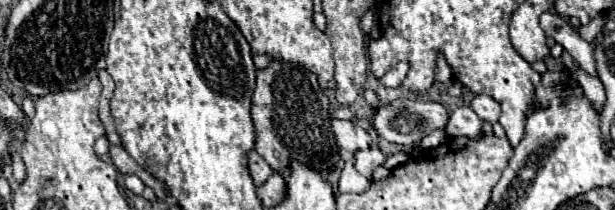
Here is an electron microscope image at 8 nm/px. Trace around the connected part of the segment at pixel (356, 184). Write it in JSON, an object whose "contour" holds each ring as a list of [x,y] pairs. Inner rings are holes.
{"contour":[[[348,156],[348,158],[344,158],[344,162],[346,162],[346,166],[344,166],[344,172],[342,172],[342,176],[340,176],[340,184],[338,184],[340,192],[364,192],[364,190],[368,190],[370,180],[364,178],[364,176],[354,168],[354,158]]]}

